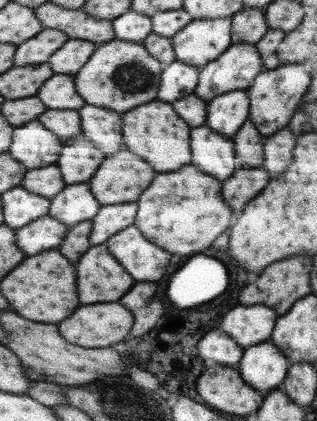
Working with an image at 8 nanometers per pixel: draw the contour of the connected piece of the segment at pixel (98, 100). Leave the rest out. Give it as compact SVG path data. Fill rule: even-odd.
M114 38L97 45L84 70L76 74L74 86L78 88L77 92L85 99L86 104L110 108L124 114L130 109L156 100L163 72L158 58L154 58L144 45Z

